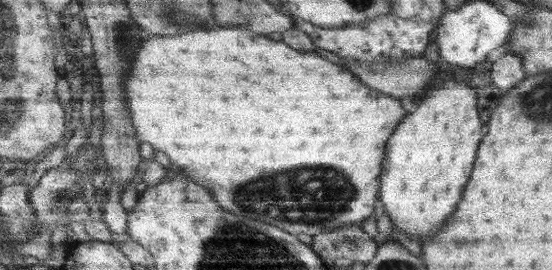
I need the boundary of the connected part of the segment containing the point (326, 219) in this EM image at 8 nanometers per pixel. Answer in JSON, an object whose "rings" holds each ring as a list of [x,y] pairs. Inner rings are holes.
{"rings":[[[217,26],[179,37],[149,36],[139,48],[128,75],[126,87],[129,109],[133,113],[137,138],[141,142],[151,143],[157,151],[163,151],[169,159],[173,159],[175,165],[183,167],[183,171],[199,185],[205,185],[227,211],[273,223],[297,235],[305,233],[318,236],[349,224],[361,224],[375,213],[377,201],[381,198],[381,173],[389,139],[409,114],[399,99],[369,87],[351,69],[332,63],[315,51],[299,51],[284,40],[276,41],[247,28]]]}

